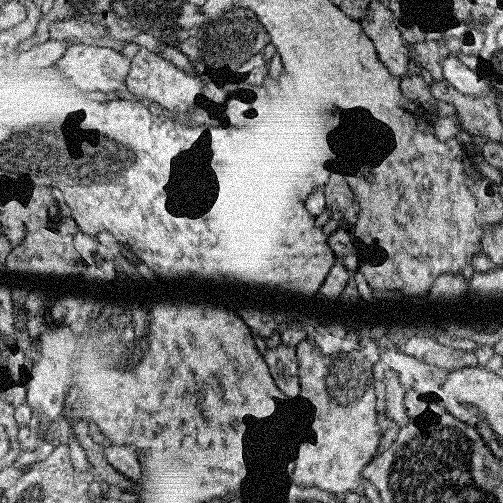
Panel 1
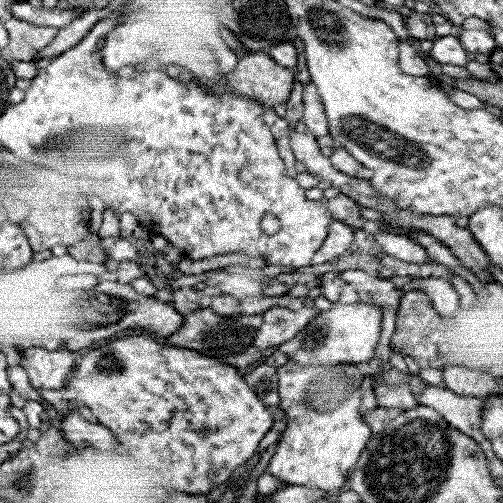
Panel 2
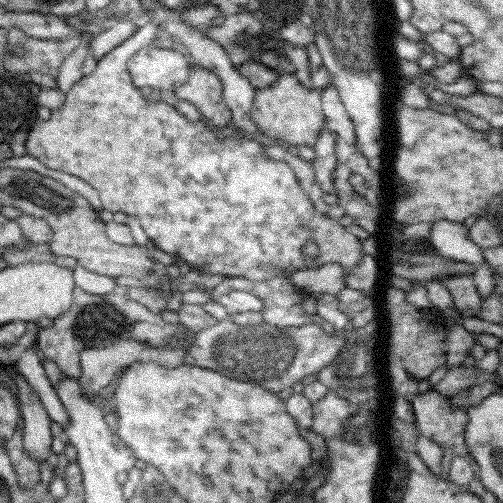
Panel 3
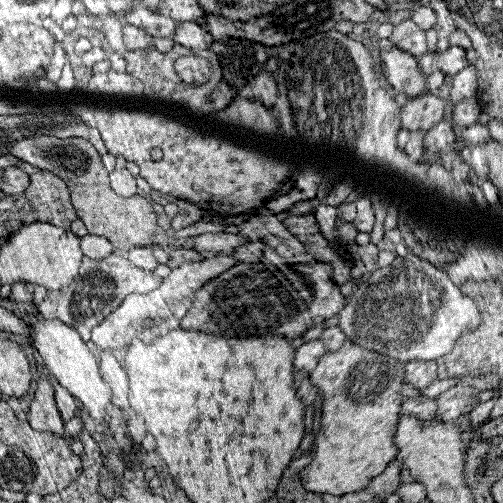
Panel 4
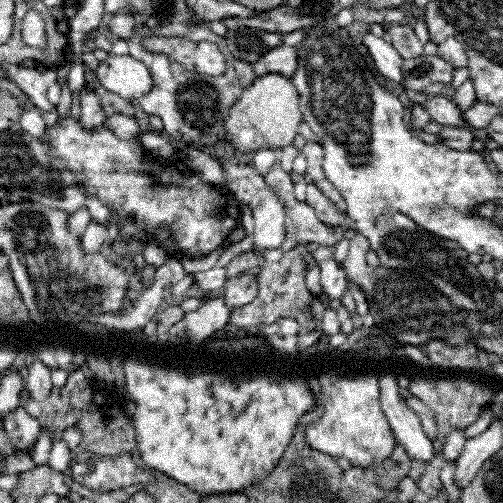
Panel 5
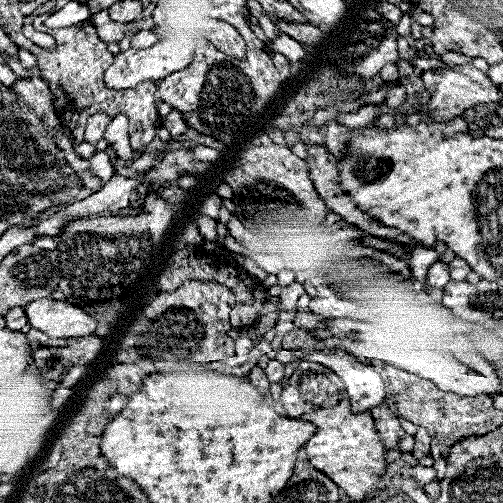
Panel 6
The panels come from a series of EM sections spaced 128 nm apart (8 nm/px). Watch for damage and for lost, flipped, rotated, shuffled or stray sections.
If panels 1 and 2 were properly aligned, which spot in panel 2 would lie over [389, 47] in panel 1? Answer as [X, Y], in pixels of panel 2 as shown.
[400, 45]

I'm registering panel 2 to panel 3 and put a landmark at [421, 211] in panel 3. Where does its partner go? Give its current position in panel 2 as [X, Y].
[472, 200]

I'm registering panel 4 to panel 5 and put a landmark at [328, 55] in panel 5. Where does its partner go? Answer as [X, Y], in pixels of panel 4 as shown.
[320, 72]

